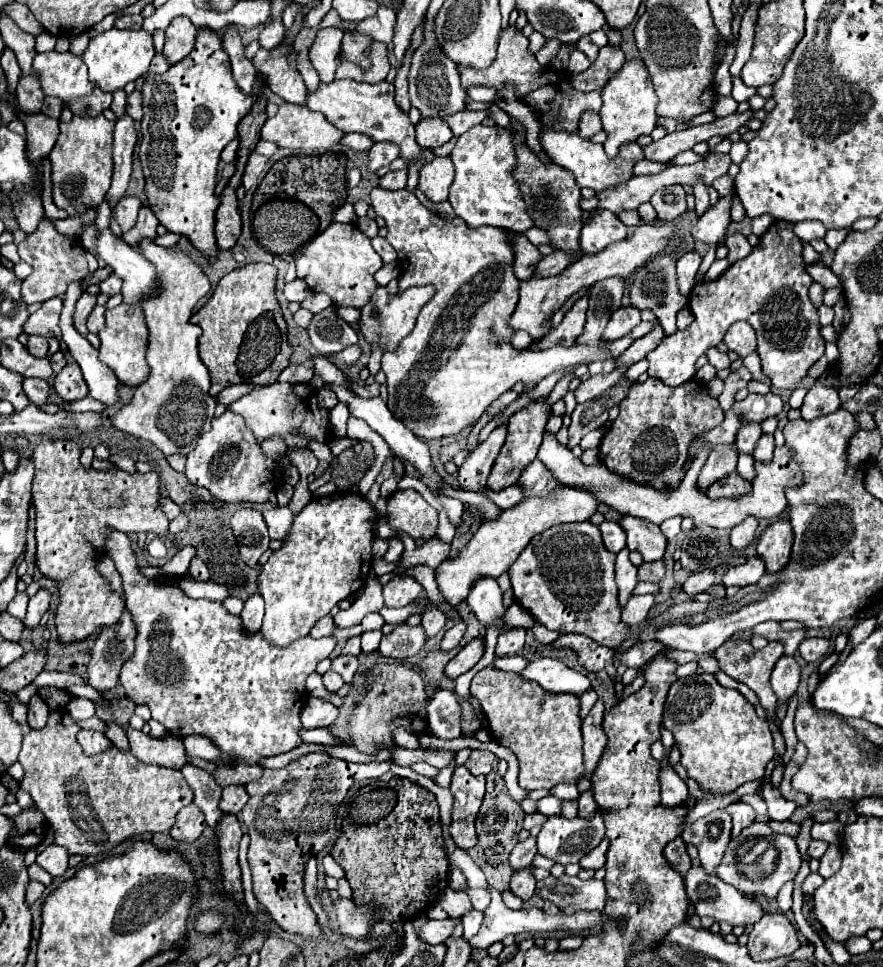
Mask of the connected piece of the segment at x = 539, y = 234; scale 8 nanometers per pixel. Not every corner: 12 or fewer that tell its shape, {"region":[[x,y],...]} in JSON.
{"region":[[536,226],[526,232],[534,246],[550,244],[546,232]]}

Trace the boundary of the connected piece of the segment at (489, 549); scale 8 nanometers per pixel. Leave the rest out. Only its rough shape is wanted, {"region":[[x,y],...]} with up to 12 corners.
{"region":[[558,484],[484,520],[436,570],[456,608],[480,576],[498,578],[536,534],[590,520],[600,500]]}

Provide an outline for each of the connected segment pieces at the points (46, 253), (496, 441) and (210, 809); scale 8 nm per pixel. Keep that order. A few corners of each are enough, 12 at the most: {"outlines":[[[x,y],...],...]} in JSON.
{"outlines":[[[42,218],[18,244],[32,266],[26,304],[64,296],[88,274],[80,238]],[[508,426],[490,436],[460,466],[462,488],[480,490],[506,440]],[[184,764],[180,768],[194,792],[194,804],[216,828],[222,788],[210,772]]]}

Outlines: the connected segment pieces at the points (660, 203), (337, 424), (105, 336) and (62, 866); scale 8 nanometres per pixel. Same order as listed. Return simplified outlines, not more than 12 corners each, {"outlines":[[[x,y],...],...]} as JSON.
{"outlines":[[[682,186],[660,188],[650,198],[658,218],[676,220],[686,212]],[[338,402],[332,408],[332,428],[336,436],[346,436],[348,404]],[[142,308],[106,310],[100,360],[130,386],[150,368]],[[58,844],[38,854],[36,862],[52,876],[68,868],[68,850]]]}

